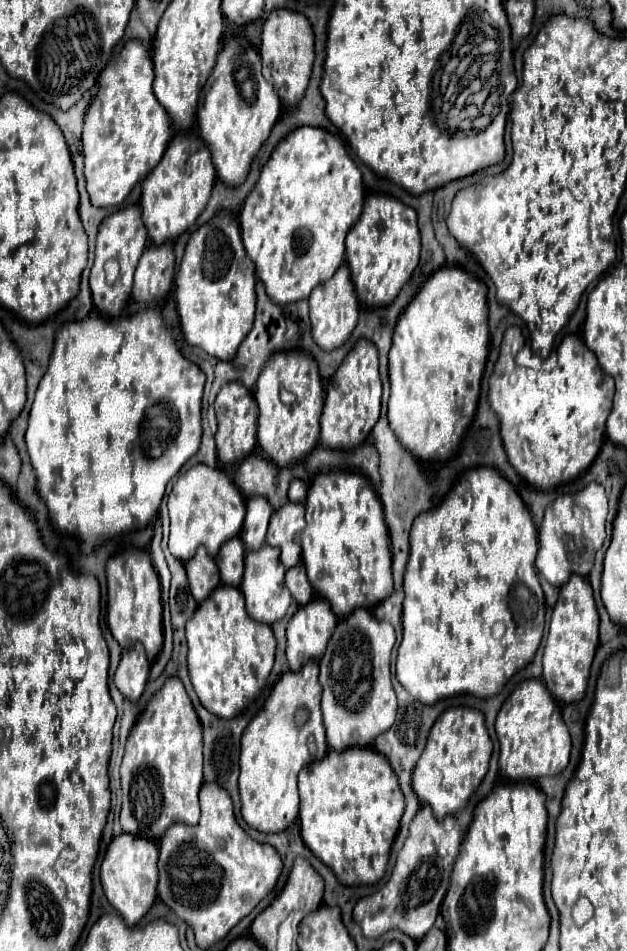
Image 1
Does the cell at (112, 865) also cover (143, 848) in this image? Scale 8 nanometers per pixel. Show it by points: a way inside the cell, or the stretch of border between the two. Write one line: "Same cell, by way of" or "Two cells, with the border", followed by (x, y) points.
Same cell, by way of (133, 866)

